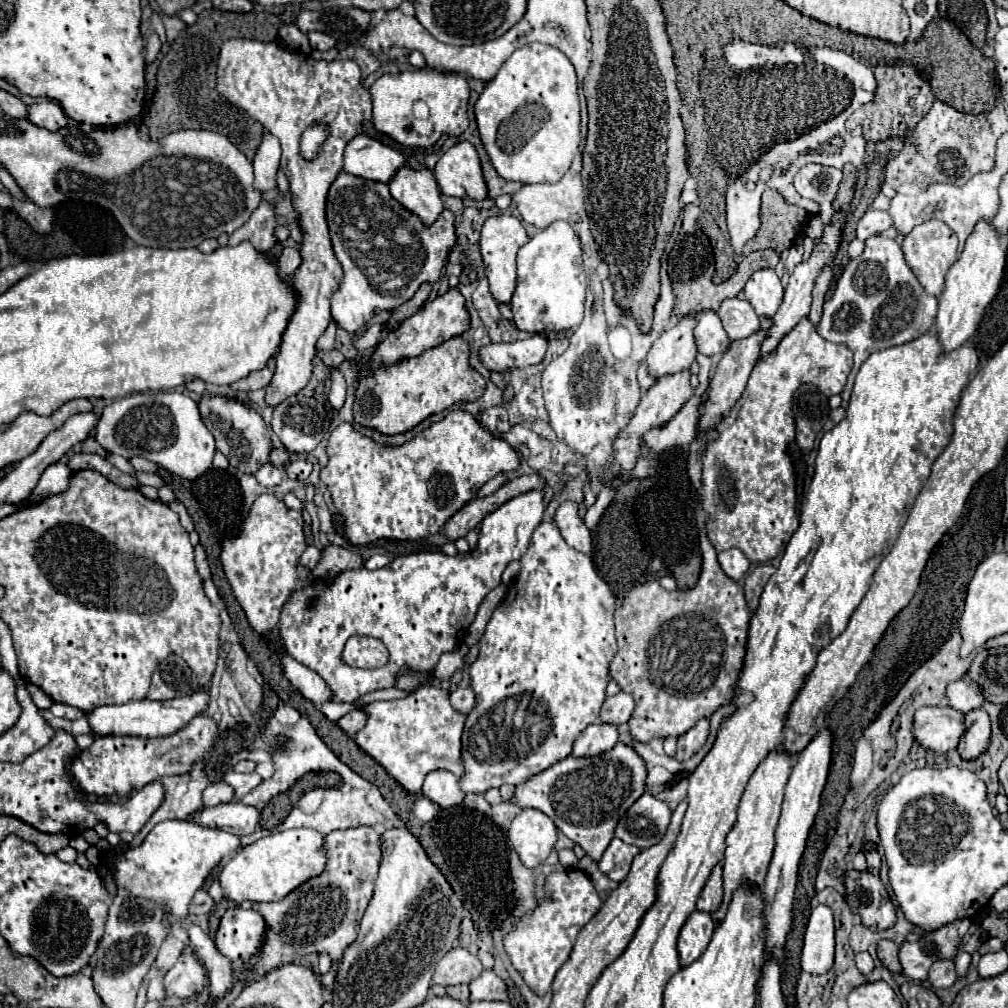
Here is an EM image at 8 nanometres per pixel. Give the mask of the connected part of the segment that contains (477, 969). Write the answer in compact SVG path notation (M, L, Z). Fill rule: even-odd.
M457 946L437 962L433 984L441 984L441 986L469 984L481 972L483 972L483 966L479 958L469 954L465 948Z

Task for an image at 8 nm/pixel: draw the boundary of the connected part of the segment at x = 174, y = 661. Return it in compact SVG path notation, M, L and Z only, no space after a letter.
M169 654L155 670L147 698L149 700L171 700L171 698L189 696L197 688L199 688L197 678L193 676L187 662L177 654Z

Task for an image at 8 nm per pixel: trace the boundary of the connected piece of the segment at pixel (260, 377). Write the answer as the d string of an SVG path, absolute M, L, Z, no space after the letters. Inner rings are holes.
M261 368L257 372L251 372L249 376L245 376L245 380L239 380L239 382L235 382L231 386L233 386L233 390L245 390L245 392L249 392L249 390L265 388L271 382L271 378L273 378L273 372L269 368Z

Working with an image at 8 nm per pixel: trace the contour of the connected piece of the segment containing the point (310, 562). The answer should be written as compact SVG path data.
M309 546L309 548L303 552L303 556L301 556L301 564L313 570L313 568L317 566L319 558L321 558L321 550L319 550L319 548L315 548L315 546Z

